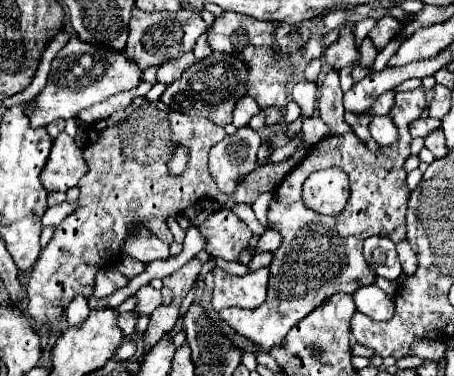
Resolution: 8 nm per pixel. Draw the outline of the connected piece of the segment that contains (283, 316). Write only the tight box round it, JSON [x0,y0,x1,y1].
[220,86,426,352]

